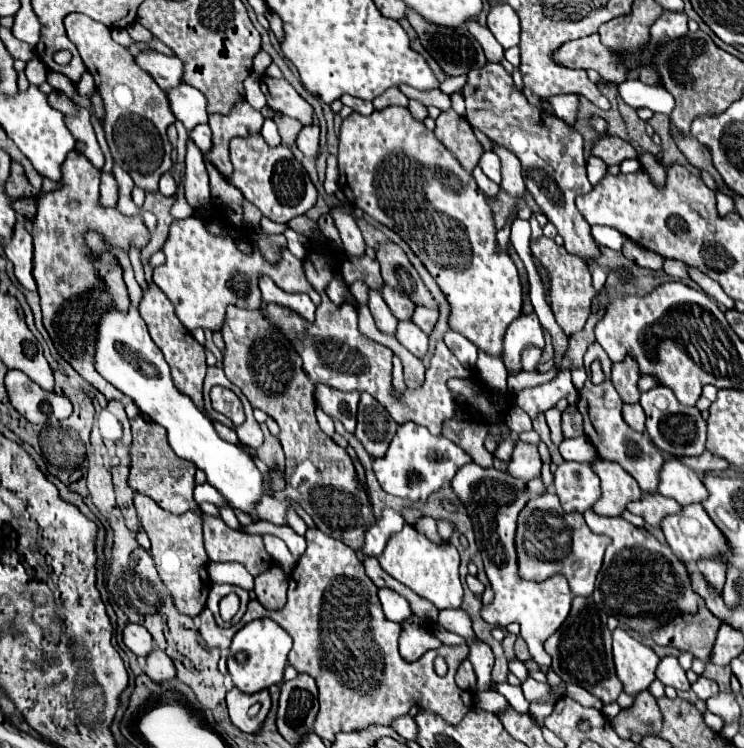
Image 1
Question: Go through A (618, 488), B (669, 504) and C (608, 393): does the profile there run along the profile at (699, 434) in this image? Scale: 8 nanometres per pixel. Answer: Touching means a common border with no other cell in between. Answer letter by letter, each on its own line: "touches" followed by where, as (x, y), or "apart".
A: apart
B: apart
C: touches (654, 444)

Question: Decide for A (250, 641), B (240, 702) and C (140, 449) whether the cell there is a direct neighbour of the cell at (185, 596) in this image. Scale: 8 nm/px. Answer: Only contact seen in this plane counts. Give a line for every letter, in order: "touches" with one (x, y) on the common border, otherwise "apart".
A: apart
B: apart
C: touches (161, 506)

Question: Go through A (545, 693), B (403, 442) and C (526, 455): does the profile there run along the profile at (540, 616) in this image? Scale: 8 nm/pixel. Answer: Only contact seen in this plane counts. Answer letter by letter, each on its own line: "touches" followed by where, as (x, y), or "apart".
A: apart
B: touches (457, 470)
C: touches (513, 477)

